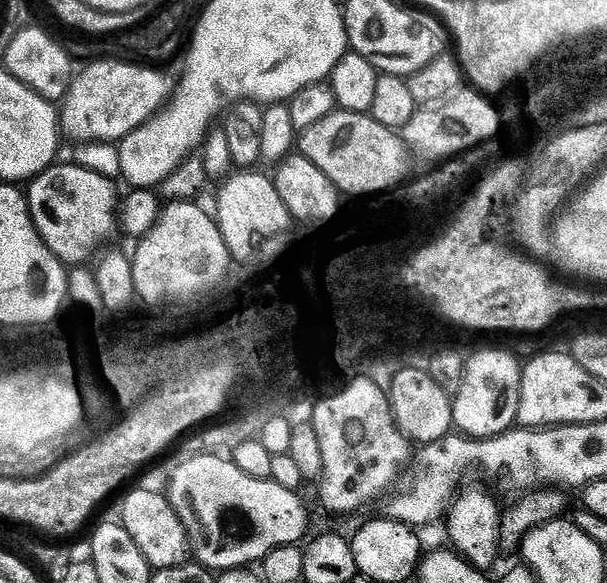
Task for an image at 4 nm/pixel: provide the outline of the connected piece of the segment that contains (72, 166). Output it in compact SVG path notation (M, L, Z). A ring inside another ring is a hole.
M57 162L51 168L33 176L26 188L28 209L32 215L34 226L44 240L44 245L68 266L83 265L83 260L95 250L100 240L110 235L118 224L118 196L116 200L116 184L100 173L92 172L77 162L63 164Z

